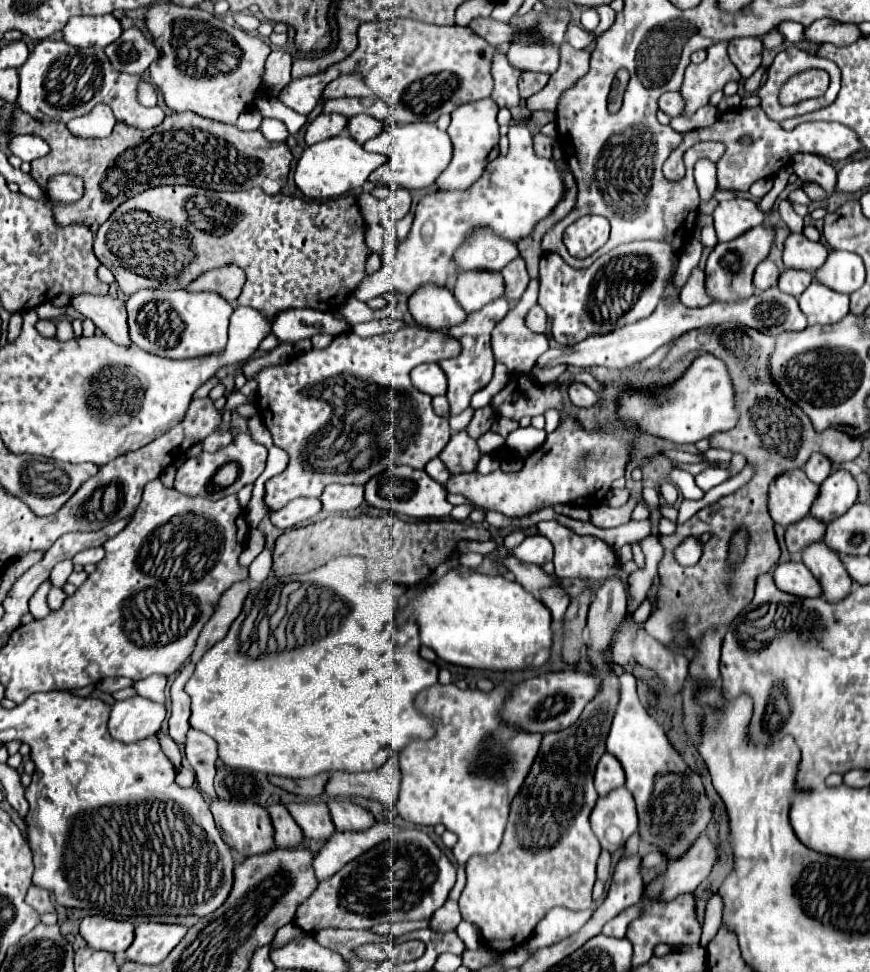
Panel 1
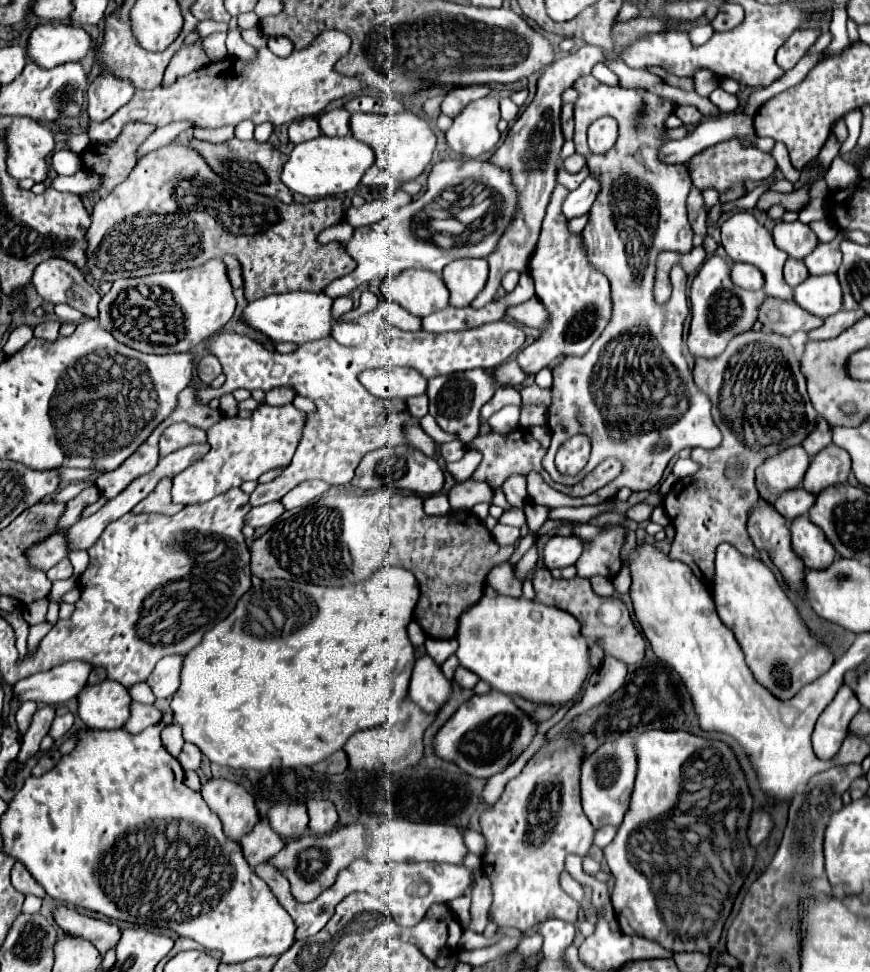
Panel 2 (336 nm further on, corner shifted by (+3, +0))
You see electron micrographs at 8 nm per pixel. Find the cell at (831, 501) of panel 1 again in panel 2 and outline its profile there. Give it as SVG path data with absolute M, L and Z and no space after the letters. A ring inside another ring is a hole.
M834 443L824 447L820 455L814 455L810 461L810 467L804 475L802 487L814 495L818 495L822 489L844 483L850 473L850 455L848 451L836 447Z

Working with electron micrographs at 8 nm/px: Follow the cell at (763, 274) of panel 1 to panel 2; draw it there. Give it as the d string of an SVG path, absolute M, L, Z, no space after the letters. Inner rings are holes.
M734 263L730 269L730 277L732 277L732 283L748 291L758 291L764 287L762 271L748 263Z

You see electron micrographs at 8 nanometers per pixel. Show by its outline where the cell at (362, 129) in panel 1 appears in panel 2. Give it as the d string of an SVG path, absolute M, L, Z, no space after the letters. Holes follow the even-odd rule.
M332 109L318 117L320 131L322 131L322 135L328 135L328 137L348 135L350 133L348 121L350 121L350 113L346 109Z

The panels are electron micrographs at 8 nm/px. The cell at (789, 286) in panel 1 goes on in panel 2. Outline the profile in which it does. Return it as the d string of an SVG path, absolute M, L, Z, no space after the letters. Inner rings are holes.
M792 257L786 261L786 265L784 265L784 279L786 279L786 283L790 287L800 285L808 275L810 273L808 273L804 261L798 261L798 259L792 259Z

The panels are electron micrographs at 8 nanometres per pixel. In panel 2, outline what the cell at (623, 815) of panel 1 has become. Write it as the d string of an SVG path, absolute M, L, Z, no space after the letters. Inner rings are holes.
M606 825L606 827L602 827L600 831L596 831L596 835L594 835L594 845L598 845L600 849L604 849L604 847L614 839L614 835L616 835L616 827Z

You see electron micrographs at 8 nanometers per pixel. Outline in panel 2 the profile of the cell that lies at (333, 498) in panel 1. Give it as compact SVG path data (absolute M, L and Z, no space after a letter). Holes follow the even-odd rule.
M306 481L306 483L300 483L300 485L296 485L294 489L290 489L290 491L280 499L280 503L284 505L284 509L302 507L302 505L310 503L314 497L326 493L328 489L330 489L330 485L324 483L324 481Z

